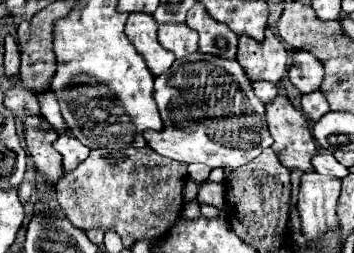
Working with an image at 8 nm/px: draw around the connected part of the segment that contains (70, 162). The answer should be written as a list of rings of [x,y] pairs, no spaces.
[[[60,132],[52,146],[62,154],[62,158],[64,158],[62,164],[64,164],[66,172],[74,170],[90,154],[90,148],[84,146],[82,142],[78,142],[70,132]]]

